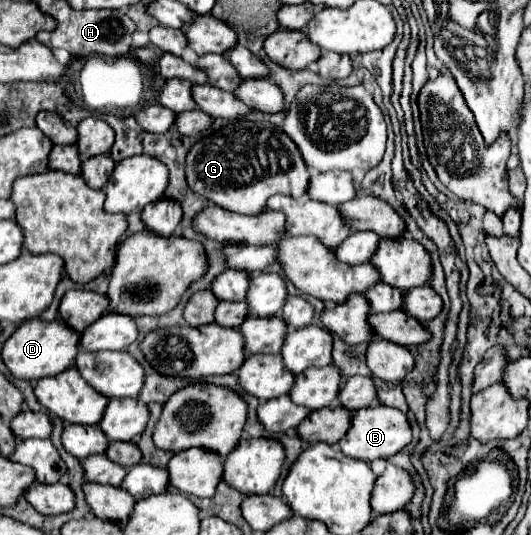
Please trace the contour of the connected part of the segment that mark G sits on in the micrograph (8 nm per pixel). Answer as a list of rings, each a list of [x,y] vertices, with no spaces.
[[[234,120],[202,136],[186,154],[186,182],[190,190],[224,210],[246,216],[266,210],[266,200],[274,194],[304,196],[308,178],[308,168],[296,144],[278,126],[266,120]]]

